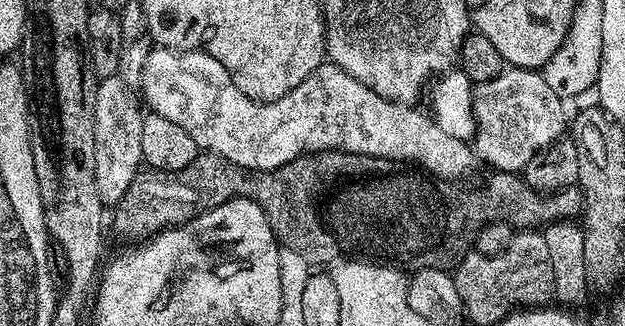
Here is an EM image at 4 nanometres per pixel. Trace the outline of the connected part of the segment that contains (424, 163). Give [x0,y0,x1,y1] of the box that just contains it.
[139,46,475,180]

